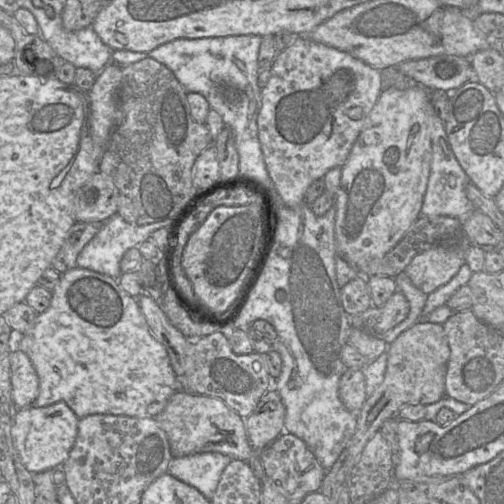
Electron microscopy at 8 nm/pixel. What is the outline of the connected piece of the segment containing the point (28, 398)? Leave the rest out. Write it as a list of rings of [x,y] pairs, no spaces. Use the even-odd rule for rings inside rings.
[[[21,350],[10,355],[11,397],[17,409],[33,404],[39,392],[39,379],[29,357]]]

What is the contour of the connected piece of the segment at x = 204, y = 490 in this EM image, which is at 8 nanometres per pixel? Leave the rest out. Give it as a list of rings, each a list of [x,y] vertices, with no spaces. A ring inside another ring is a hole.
[[[218,452],[197,453],[172,458],[167,473],[196,488],[210,501],[223,470],[231,461],[230,456]]]

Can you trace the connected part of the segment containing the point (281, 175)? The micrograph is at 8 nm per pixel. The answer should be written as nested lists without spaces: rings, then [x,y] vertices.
[[[298,37],[288,47],[276,55],[270,69],[270,78],[265,87],[261,89],[261,108],[257,117],[257,127],[266,169],[275,191],[286,206],[293,208],[305,202],[306,191],[313,181],[324,177],[330,169],[344,165],[354,143],[359,137],[367,116],[376,104],[382,90],[381,71],[365,64],[349,53],[314,42],[307,37]]]

